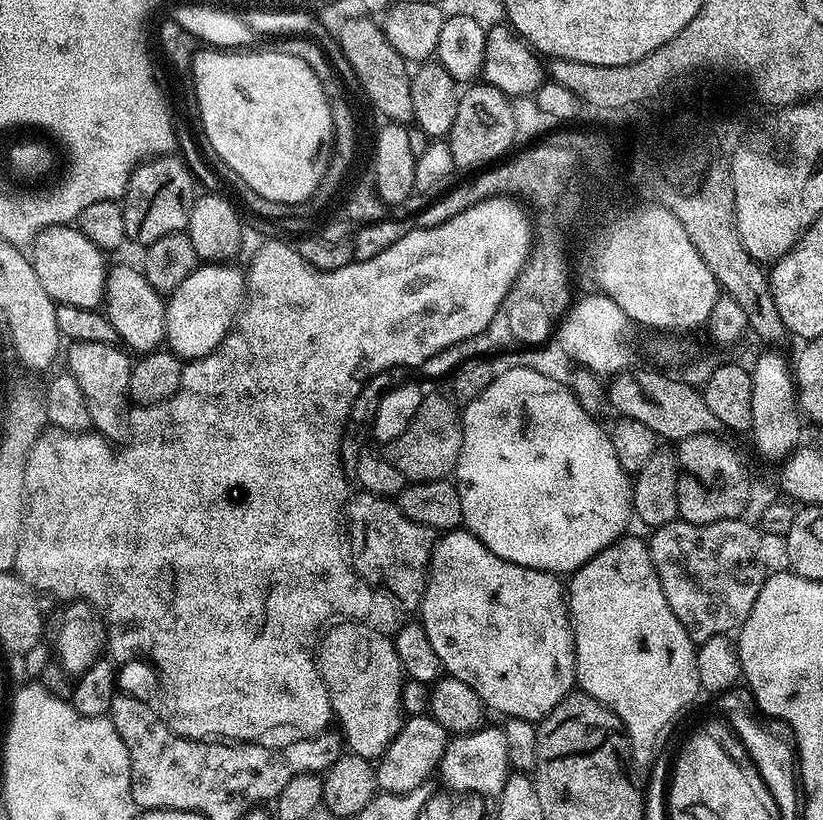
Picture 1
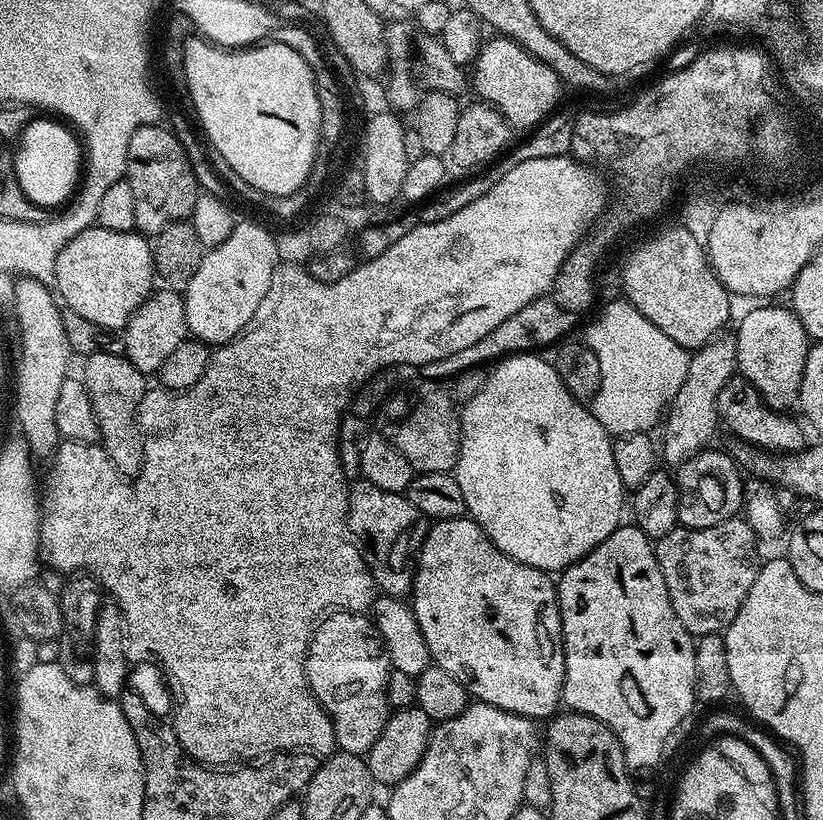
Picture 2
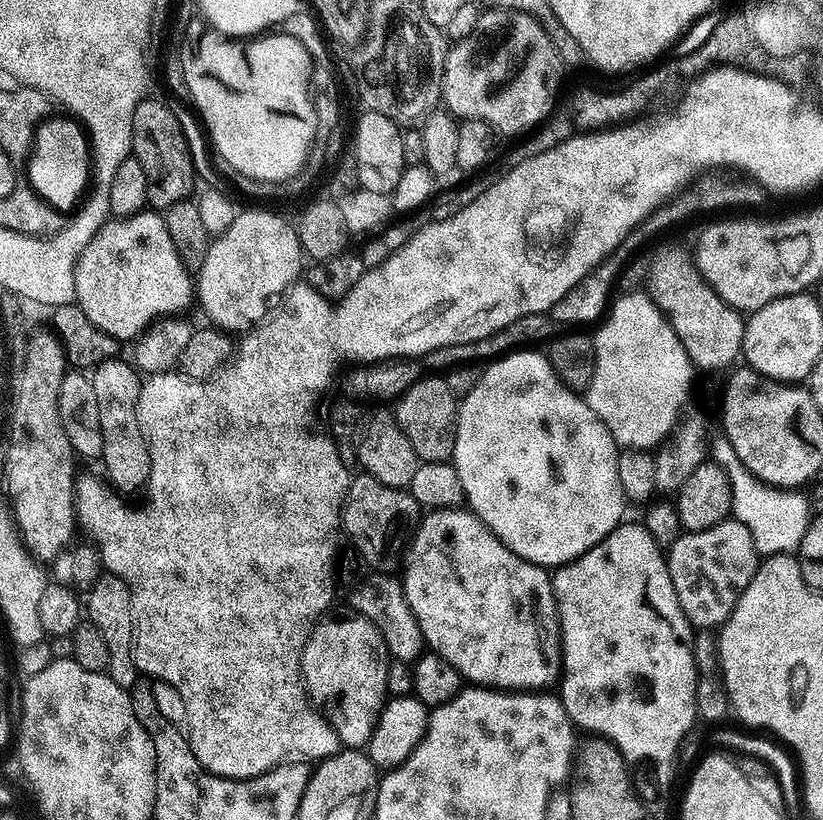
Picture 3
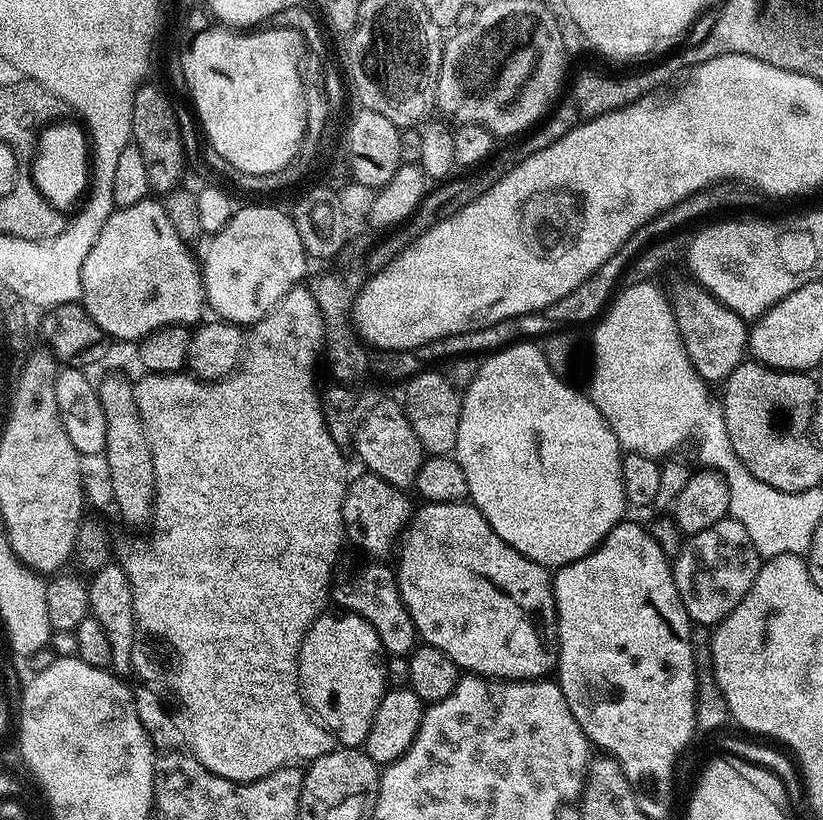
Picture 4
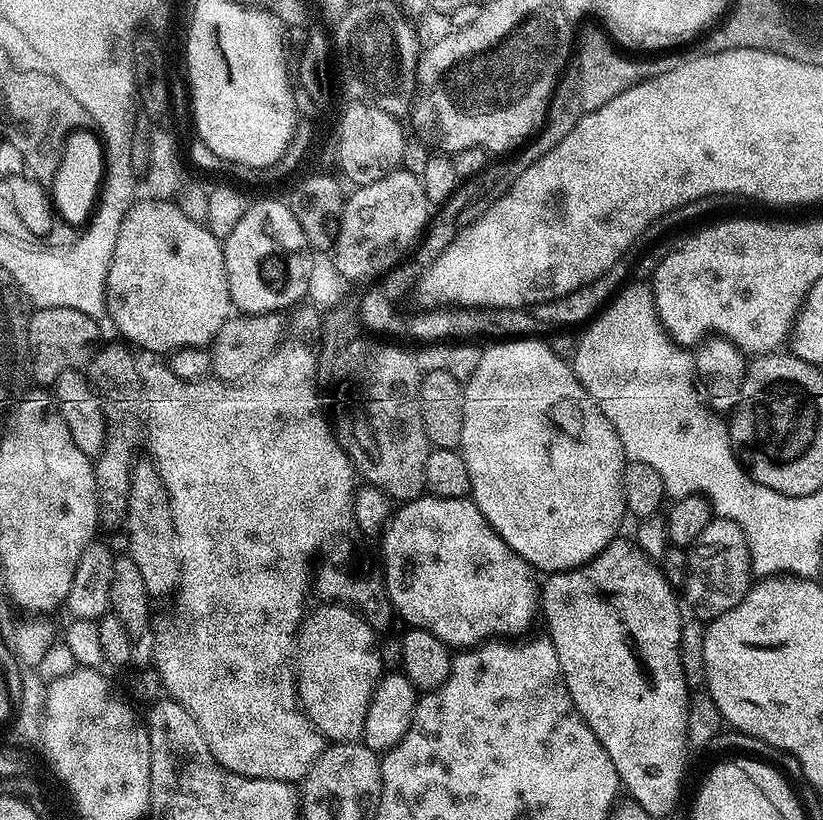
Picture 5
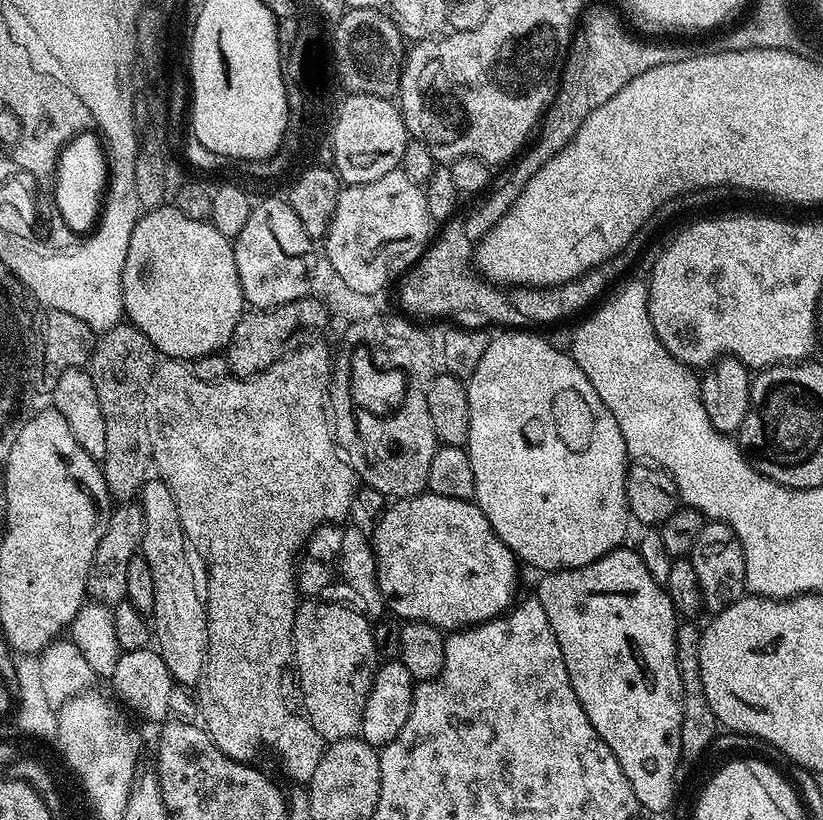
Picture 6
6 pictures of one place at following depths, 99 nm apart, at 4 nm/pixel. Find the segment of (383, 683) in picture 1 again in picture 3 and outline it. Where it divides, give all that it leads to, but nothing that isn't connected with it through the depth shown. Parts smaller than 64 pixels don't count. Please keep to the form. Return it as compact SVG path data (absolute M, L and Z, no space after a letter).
M341 617L338 621L330 621L324 628L320 628L308 645L304 666L308 675L309 688L312 688L313 695L320 700L321 704L325 704L328 725L336 731L345 749L363 749L374 734L374 726L378 722L380 711L384 708L388 696L386 670L389 663L388 647L382 634L378 634L376 627L365 617L355 619Z

